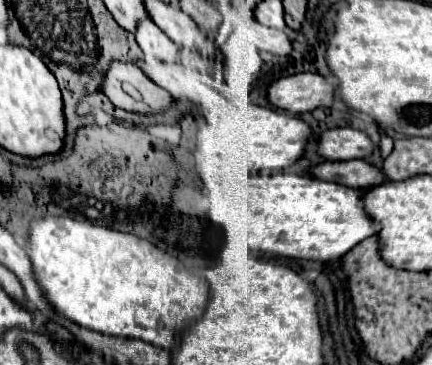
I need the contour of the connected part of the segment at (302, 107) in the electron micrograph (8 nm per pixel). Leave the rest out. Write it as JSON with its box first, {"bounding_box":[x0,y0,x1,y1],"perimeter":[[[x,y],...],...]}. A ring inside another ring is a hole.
{"bounding_box":[267,74,333,114],"perimeter":[[[293,74],[275,80],[267,88],[267,100],[279,110],[303,114],[315,110],[317,106],[331,106],[333,86],[327,84],[319,74]]]}

